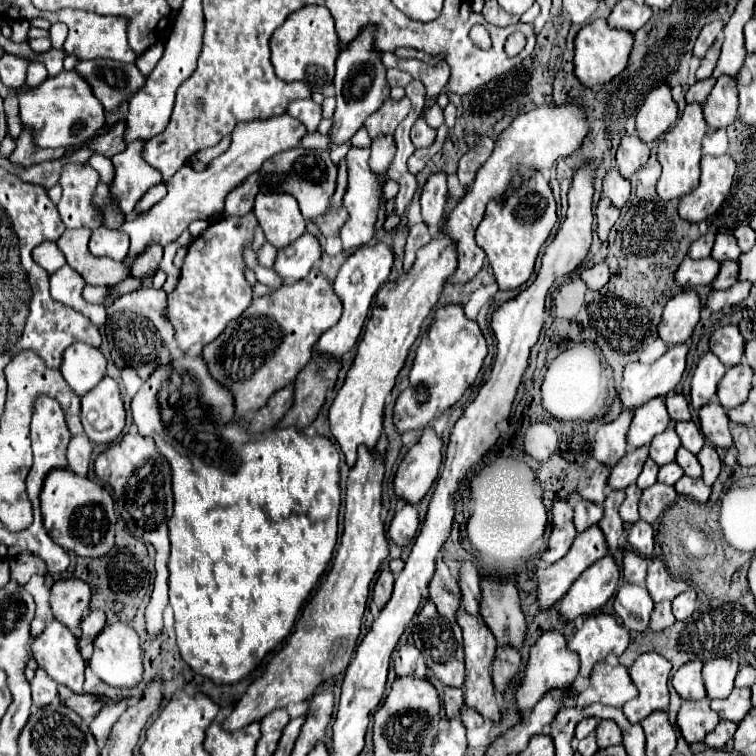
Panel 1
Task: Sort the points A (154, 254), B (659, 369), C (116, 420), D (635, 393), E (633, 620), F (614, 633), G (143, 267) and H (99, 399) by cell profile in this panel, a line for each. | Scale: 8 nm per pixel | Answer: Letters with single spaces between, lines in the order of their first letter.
A G
B D
C H
E
F

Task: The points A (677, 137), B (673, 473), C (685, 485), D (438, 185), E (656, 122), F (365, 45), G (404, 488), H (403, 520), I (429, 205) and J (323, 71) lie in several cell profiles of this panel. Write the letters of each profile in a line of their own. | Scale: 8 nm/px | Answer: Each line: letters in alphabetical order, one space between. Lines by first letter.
A
B
C
D I
E
F
G
H
J

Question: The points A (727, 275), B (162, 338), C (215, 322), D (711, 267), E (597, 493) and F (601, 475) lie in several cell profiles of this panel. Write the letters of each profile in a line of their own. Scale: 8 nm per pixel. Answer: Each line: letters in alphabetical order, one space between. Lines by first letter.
A
B
C
D
E F

